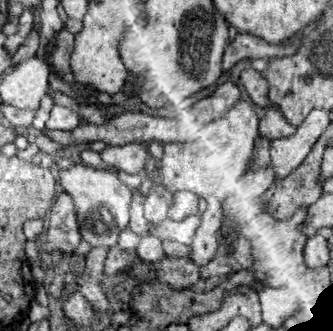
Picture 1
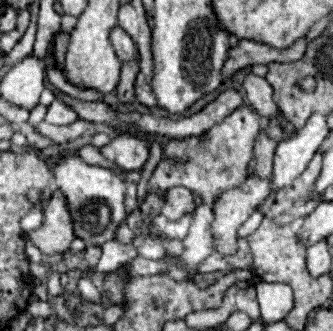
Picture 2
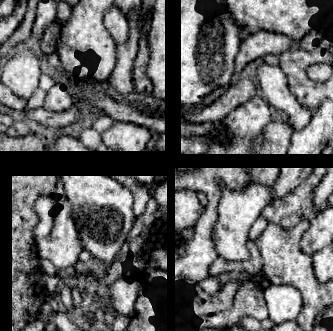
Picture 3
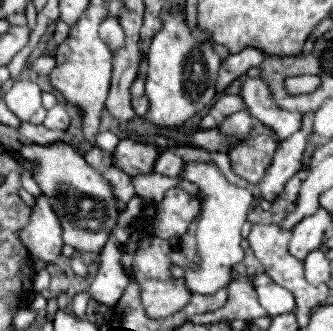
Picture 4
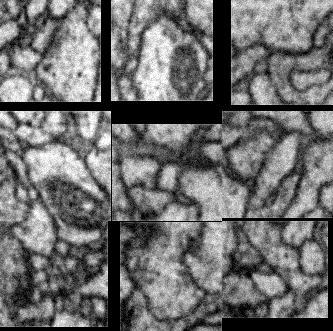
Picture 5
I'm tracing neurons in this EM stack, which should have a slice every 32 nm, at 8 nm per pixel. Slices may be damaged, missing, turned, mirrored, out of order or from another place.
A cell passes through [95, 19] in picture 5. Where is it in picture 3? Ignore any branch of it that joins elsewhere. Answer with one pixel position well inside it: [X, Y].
[116, 25]

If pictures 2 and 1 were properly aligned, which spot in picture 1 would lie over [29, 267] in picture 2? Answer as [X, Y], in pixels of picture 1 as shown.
[32, 272]

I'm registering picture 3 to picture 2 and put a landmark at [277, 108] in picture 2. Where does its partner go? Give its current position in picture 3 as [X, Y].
[291, 96]

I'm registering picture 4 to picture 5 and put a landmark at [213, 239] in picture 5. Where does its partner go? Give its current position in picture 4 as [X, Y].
[204, 239]

